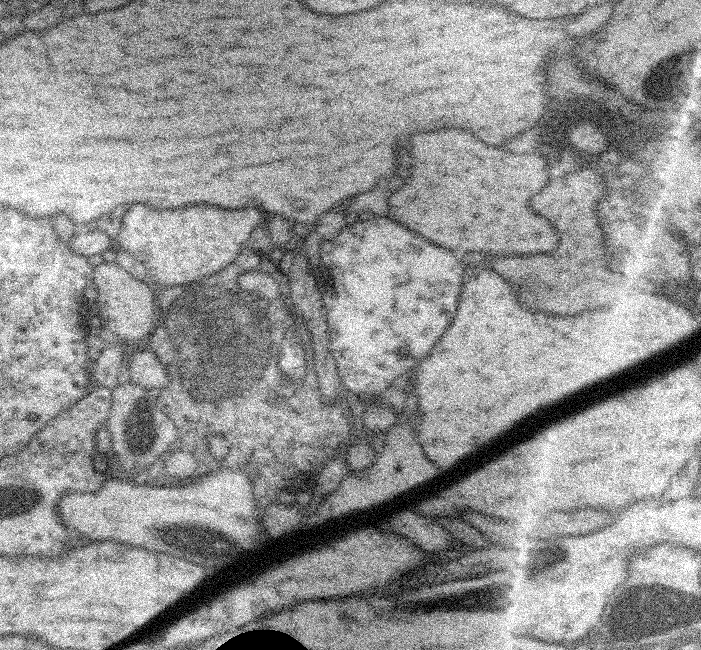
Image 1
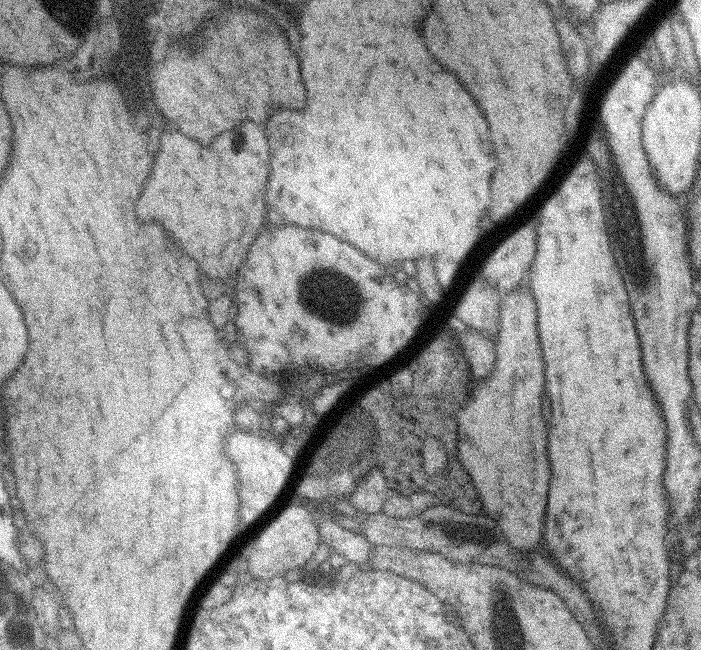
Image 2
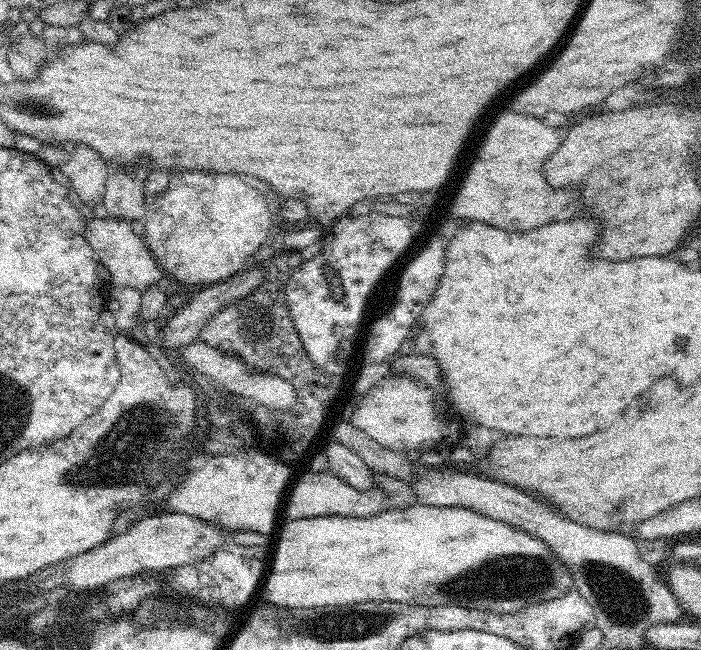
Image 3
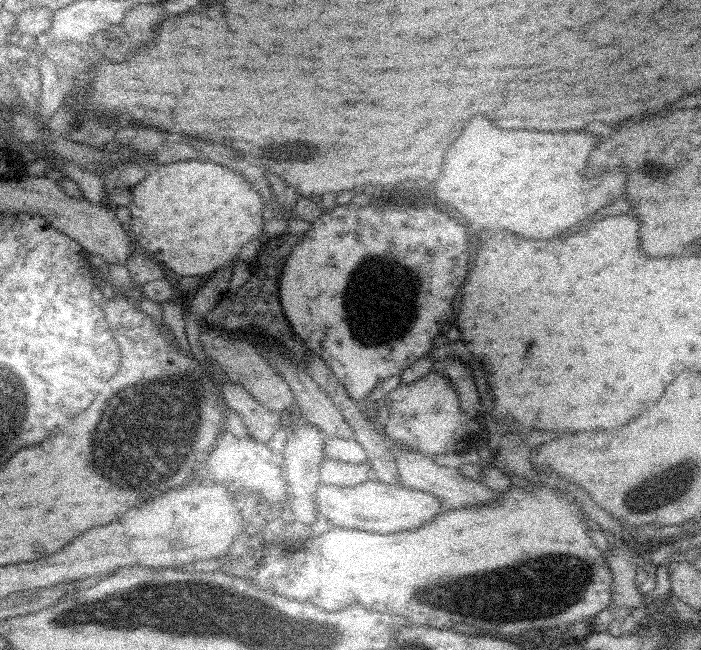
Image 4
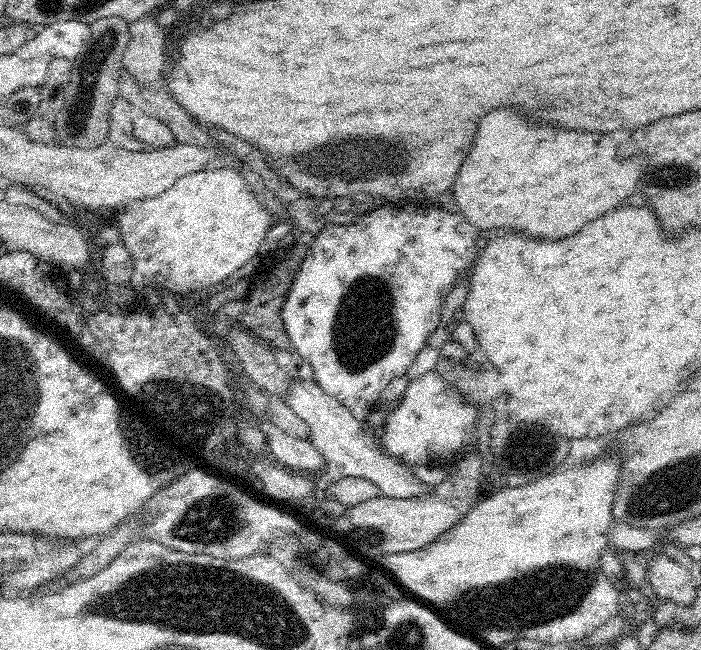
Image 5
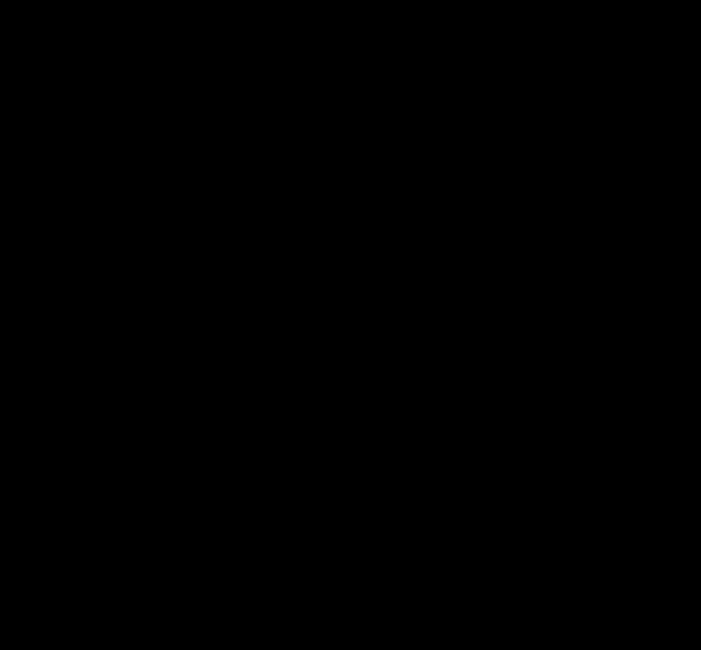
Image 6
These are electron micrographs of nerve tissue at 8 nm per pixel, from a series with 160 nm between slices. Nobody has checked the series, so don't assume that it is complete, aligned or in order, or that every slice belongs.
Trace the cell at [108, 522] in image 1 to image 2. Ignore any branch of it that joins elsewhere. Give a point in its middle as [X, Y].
[502, 444]

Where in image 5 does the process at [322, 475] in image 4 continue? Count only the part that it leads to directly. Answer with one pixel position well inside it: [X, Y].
[351, 491]

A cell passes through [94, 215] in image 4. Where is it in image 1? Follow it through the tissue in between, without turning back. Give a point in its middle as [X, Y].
[126, 307]

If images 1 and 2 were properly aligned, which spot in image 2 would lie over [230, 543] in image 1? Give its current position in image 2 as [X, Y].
[524, 443]

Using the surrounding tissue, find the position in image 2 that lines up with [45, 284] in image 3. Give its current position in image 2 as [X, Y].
[303, 633]

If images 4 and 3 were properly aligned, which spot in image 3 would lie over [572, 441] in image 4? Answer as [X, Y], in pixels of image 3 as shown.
[563, 436]

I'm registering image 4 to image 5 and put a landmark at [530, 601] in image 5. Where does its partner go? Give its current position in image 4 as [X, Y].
[539, 589]

